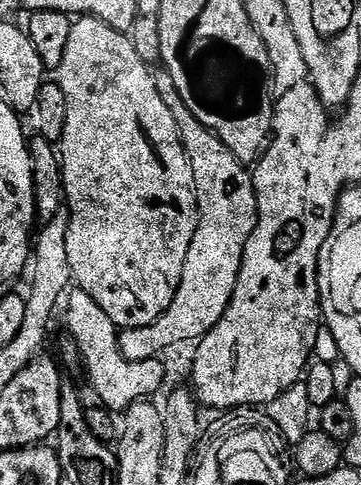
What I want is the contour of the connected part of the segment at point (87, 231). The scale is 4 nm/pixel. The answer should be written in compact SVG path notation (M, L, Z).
M82 16L74 22L72 33L68 36L68 48L64 48L64 60L58 65L56 71L58 82L62 85L62 98L66 101L66 110L64 106L64 121L60 131L60 139L62 138L62 146L60 144L60 159L62 166L62 188L64 191L64 206L70 210L70 223L68 224L67 234L67 250L68 264L71 265L71 276L76 283L77 289L84 290L96 303L108 314L110 320L122 330L131 330L132 328L144 328L148 324L152 324L164 313L168 308L168 304L172 304L172 300L176 296L176 292L180 288L180 280L184 276L184 260L188 260L188 248L192 248L192 236L196 236L196 228L198 227L198 196L194 192L194 177L192 176L192 168L190 161L186 155L186 150L182 146L182 137L178 131L176 120L172 116L172 112L168 108L168 104L164 104L164 100L160 100L160 92L156 92L156 84L151 67L144 60L140 60L140 56L136 56L136 48L130 43L129 37L123 31L112 28L108 24L104 24L99 18L91 18Z

